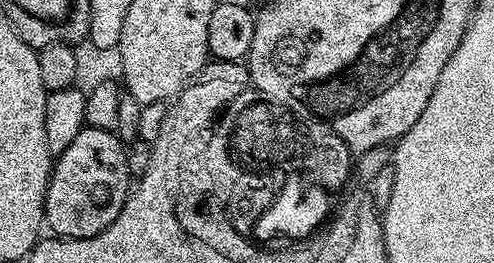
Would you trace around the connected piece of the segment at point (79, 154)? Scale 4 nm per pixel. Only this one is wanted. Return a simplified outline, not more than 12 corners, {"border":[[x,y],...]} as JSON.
{"border":[[115,132],[58,153],[43,215],[59,238],[101,234],[129,195]]}

